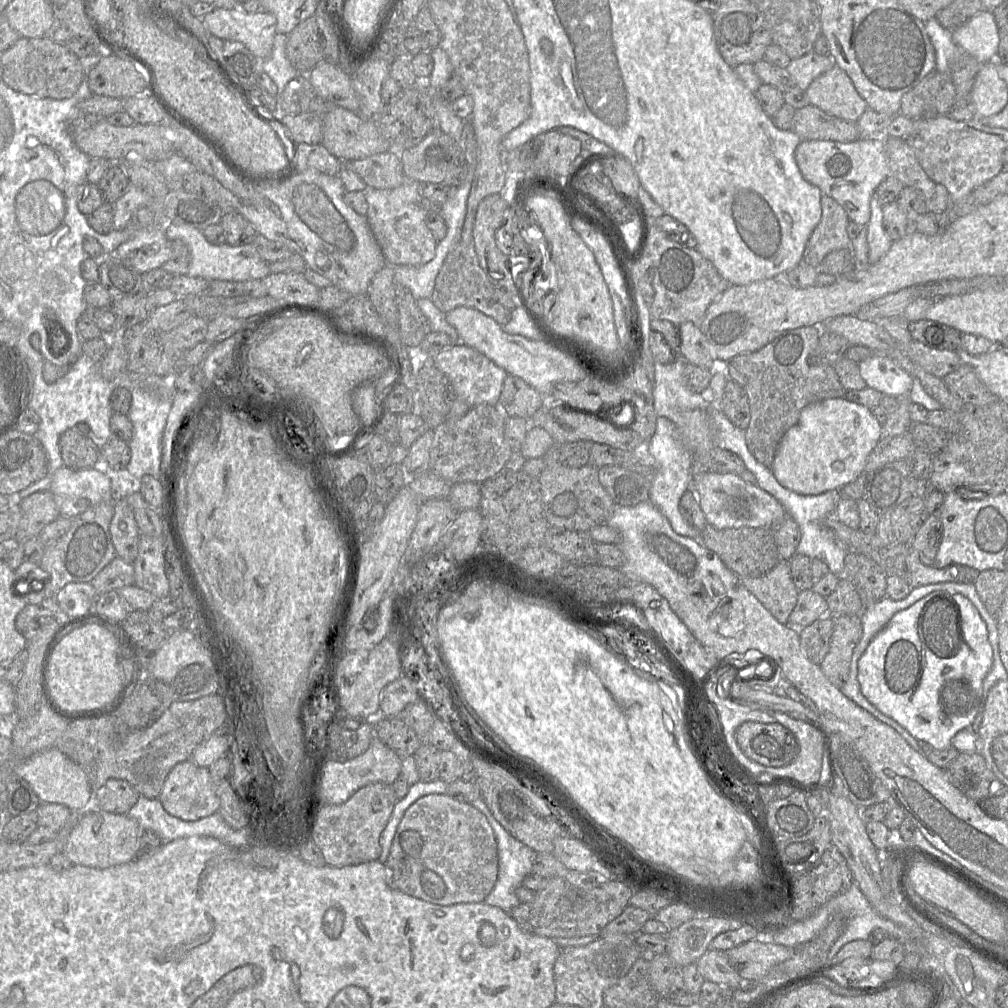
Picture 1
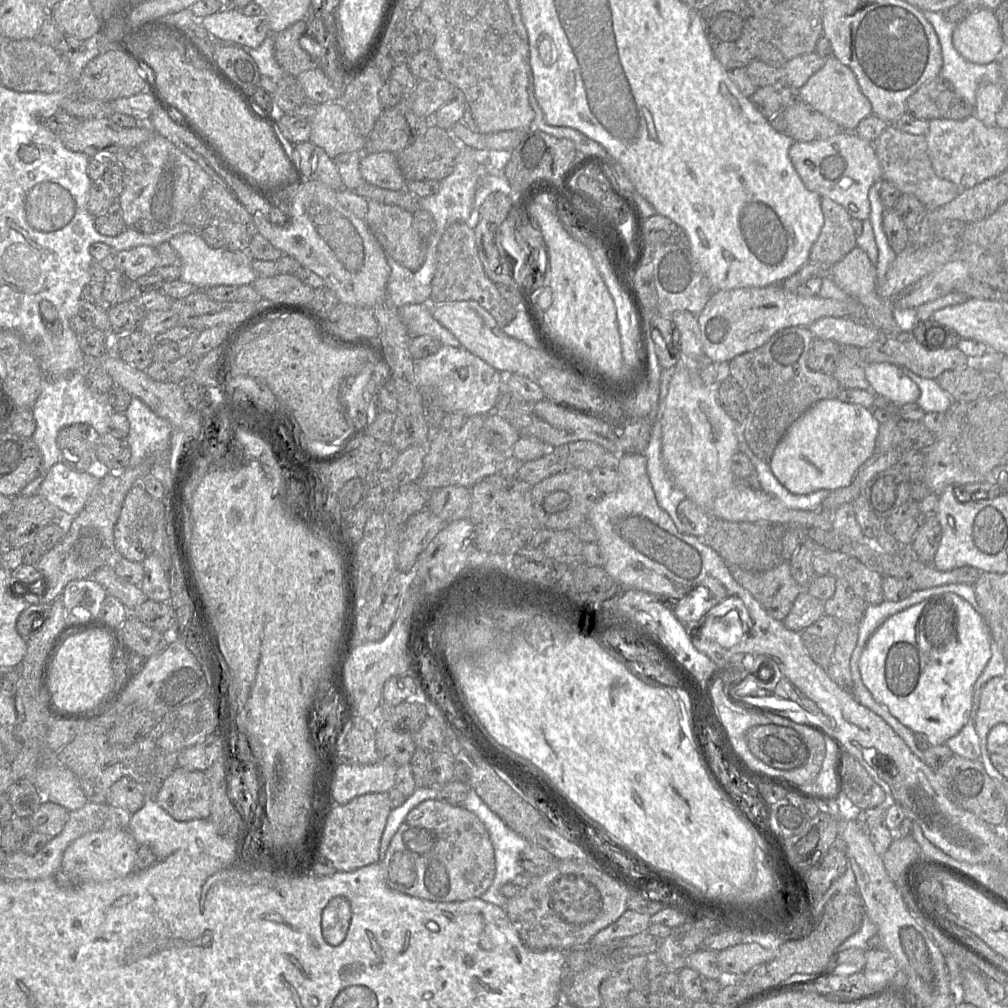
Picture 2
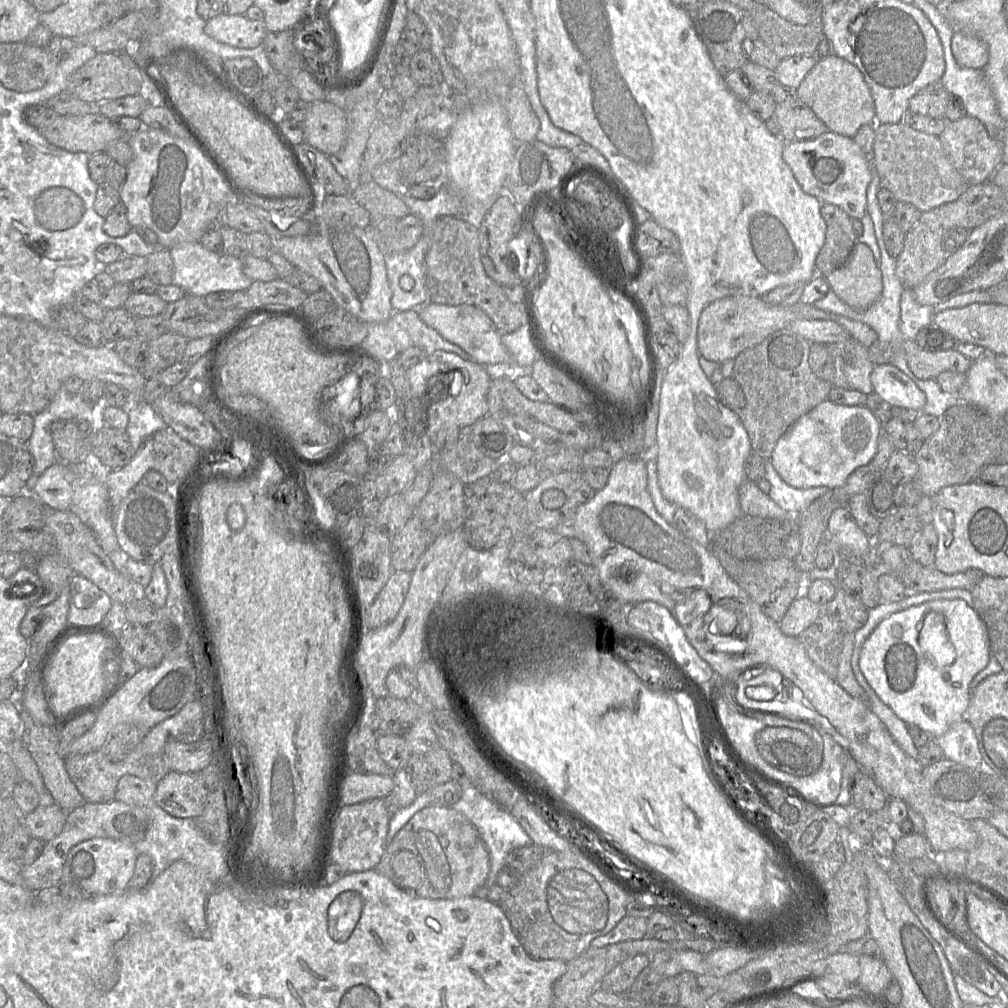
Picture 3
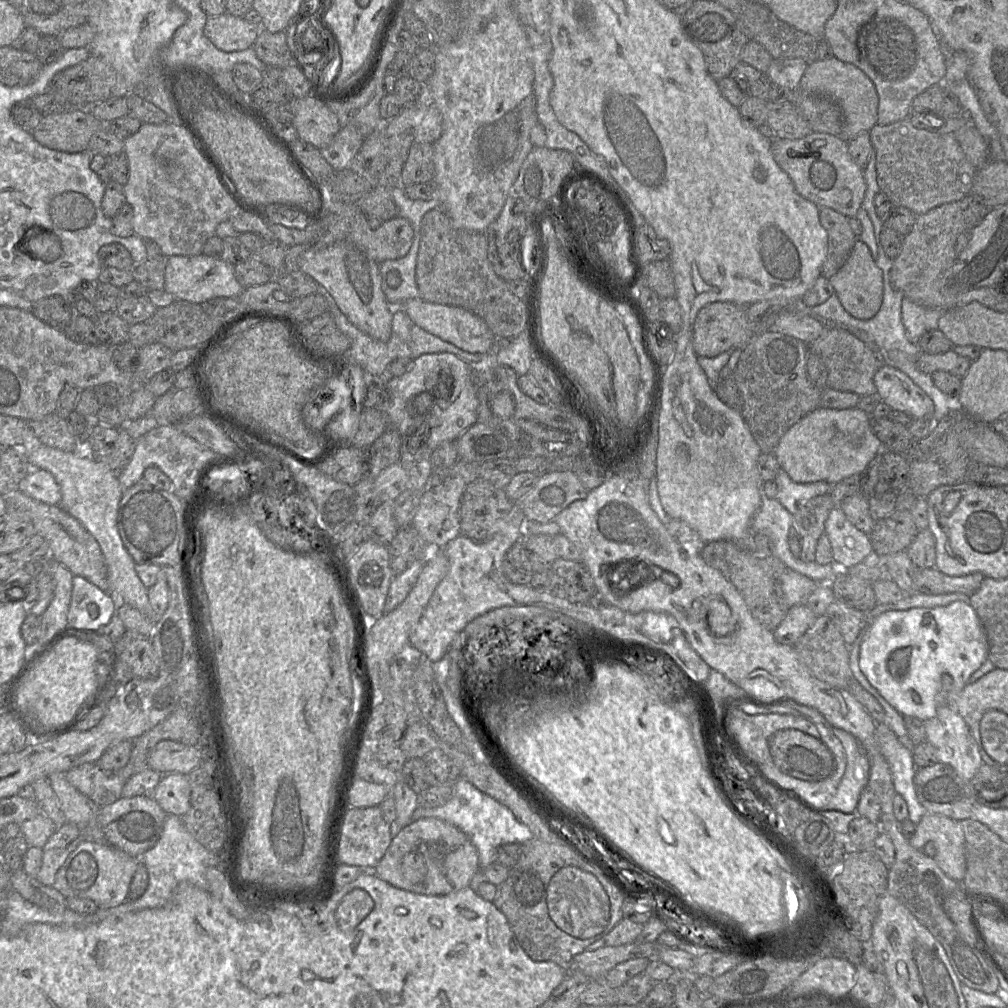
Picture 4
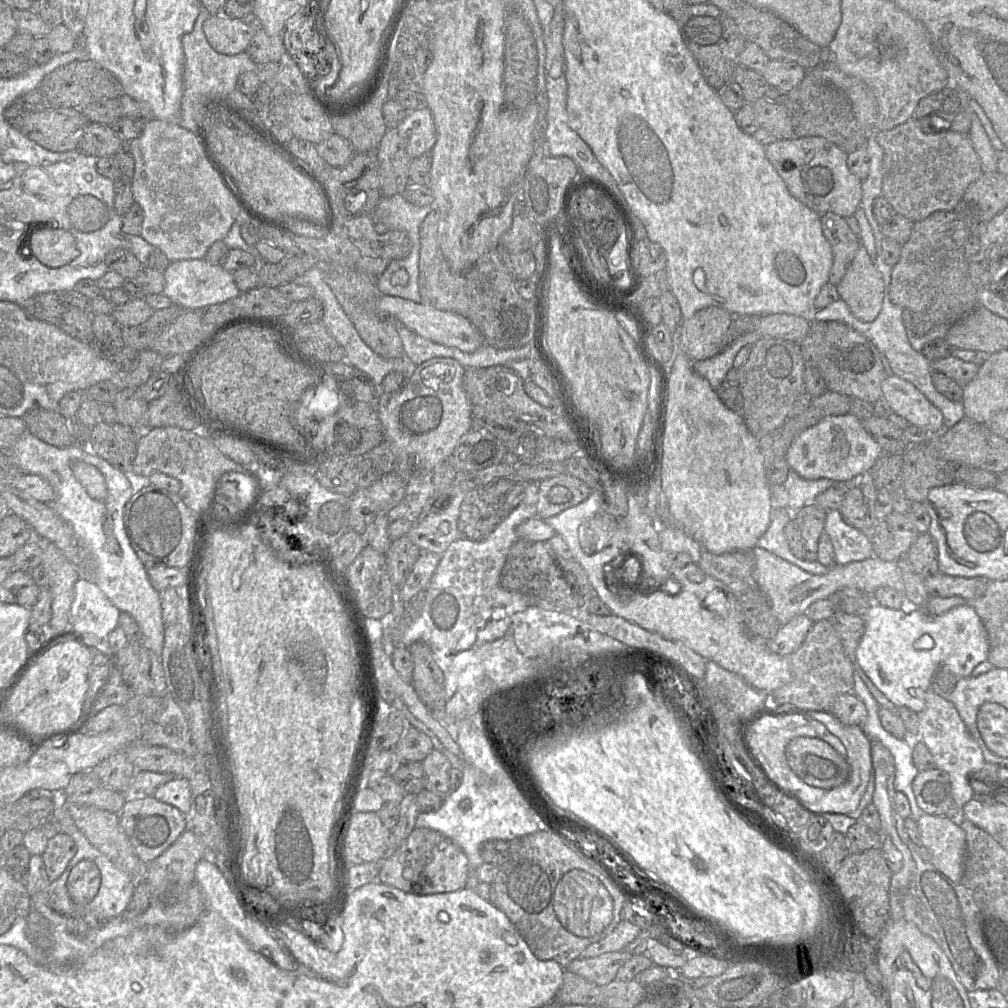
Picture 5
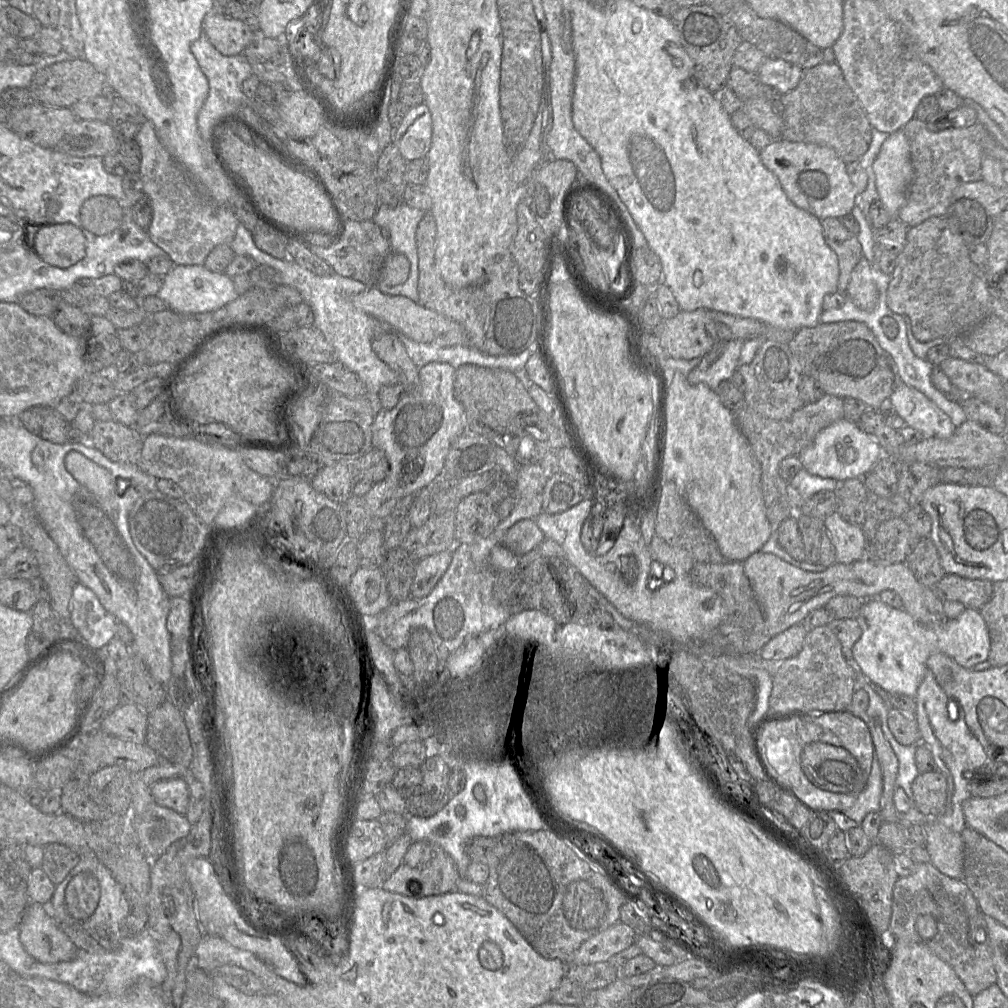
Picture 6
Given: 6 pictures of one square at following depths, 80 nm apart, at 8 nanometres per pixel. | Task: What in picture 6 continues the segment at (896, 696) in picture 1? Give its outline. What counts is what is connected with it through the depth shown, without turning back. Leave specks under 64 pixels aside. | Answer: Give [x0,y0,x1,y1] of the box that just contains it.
[852,598,990,697]

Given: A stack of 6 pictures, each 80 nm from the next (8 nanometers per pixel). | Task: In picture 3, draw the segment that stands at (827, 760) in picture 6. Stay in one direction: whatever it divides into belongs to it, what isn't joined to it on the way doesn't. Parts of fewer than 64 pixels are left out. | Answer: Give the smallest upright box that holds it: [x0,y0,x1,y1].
[755,727,823,776]

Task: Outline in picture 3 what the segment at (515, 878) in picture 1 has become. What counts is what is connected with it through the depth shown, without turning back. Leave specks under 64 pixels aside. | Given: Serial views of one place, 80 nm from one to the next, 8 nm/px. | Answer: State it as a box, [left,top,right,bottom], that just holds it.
[451,784,531,899]

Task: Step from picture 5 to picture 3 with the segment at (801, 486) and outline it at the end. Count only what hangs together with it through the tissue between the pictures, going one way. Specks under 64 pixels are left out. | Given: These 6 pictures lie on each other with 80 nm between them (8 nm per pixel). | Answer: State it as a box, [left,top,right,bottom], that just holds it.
[764,461,830,515]

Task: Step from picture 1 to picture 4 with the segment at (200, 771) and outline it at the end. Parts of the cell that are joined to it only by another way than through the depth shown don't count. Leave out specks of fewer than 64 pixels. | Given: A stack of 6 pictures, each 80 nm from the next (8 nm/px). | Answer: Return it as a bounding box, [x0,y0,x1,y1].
[153,773,191,815]

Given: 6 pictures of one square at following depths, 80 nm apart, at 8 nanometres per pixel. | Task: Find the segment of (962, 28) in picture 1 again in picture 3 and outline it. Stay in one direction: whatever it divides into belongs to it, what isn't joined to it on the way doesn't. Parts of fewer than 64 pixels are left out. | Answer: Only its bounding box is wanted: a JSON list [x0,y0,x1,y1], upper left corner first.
[951,32,988,69]

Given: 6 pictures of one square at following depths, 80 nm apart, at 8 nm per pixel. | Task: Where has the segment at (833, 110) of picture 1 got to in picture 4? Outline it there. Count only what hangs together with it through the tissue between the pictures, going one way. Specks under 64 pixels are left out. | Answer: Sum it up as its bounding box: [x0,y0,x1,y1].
[800,57,878,142]

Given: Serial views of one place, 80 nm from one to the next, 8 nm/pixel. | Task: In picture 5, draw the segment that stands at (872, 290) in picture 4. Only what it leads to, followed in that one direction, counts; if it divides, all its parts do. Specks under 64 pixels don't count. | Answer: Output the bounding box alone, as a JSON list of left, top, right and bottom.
[836,246,884,322]

